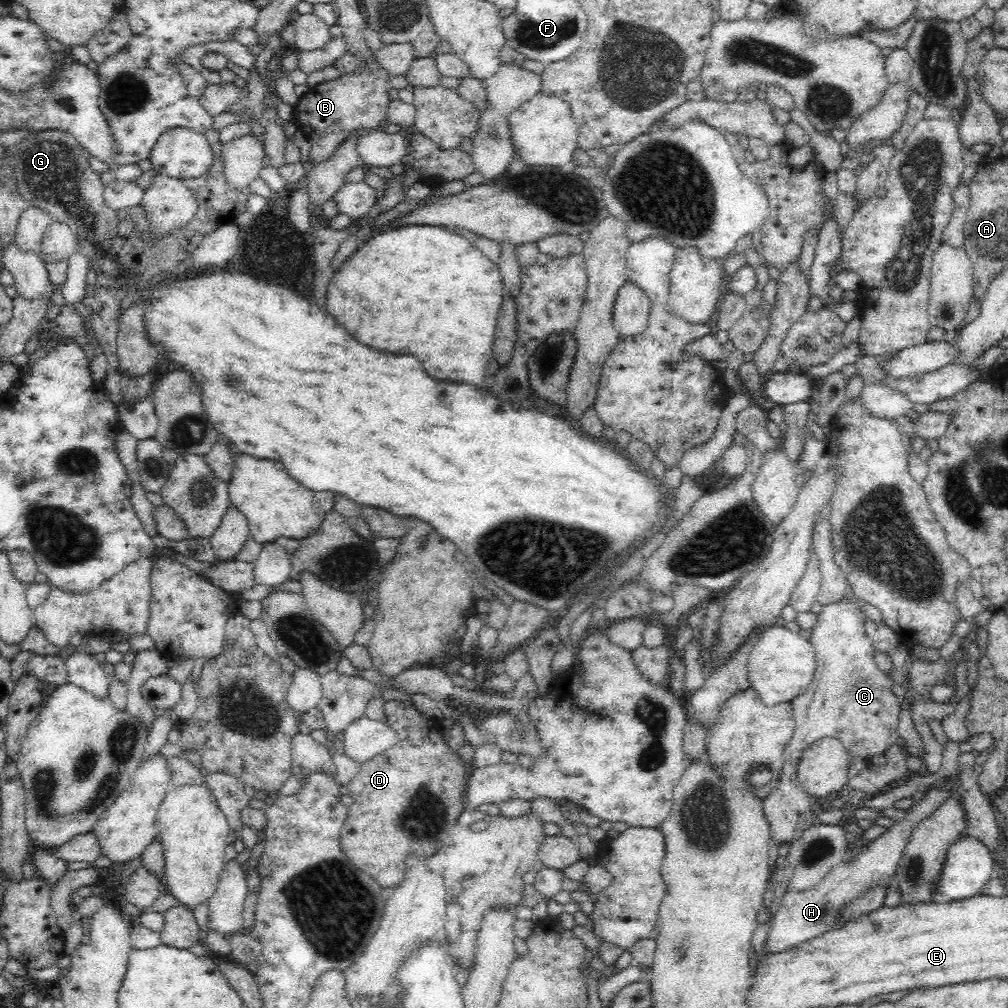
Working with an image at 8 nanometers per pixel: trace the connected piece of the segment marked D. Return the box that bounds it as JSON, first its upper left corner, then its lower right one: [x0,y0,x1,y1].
[340,700,468,887]

